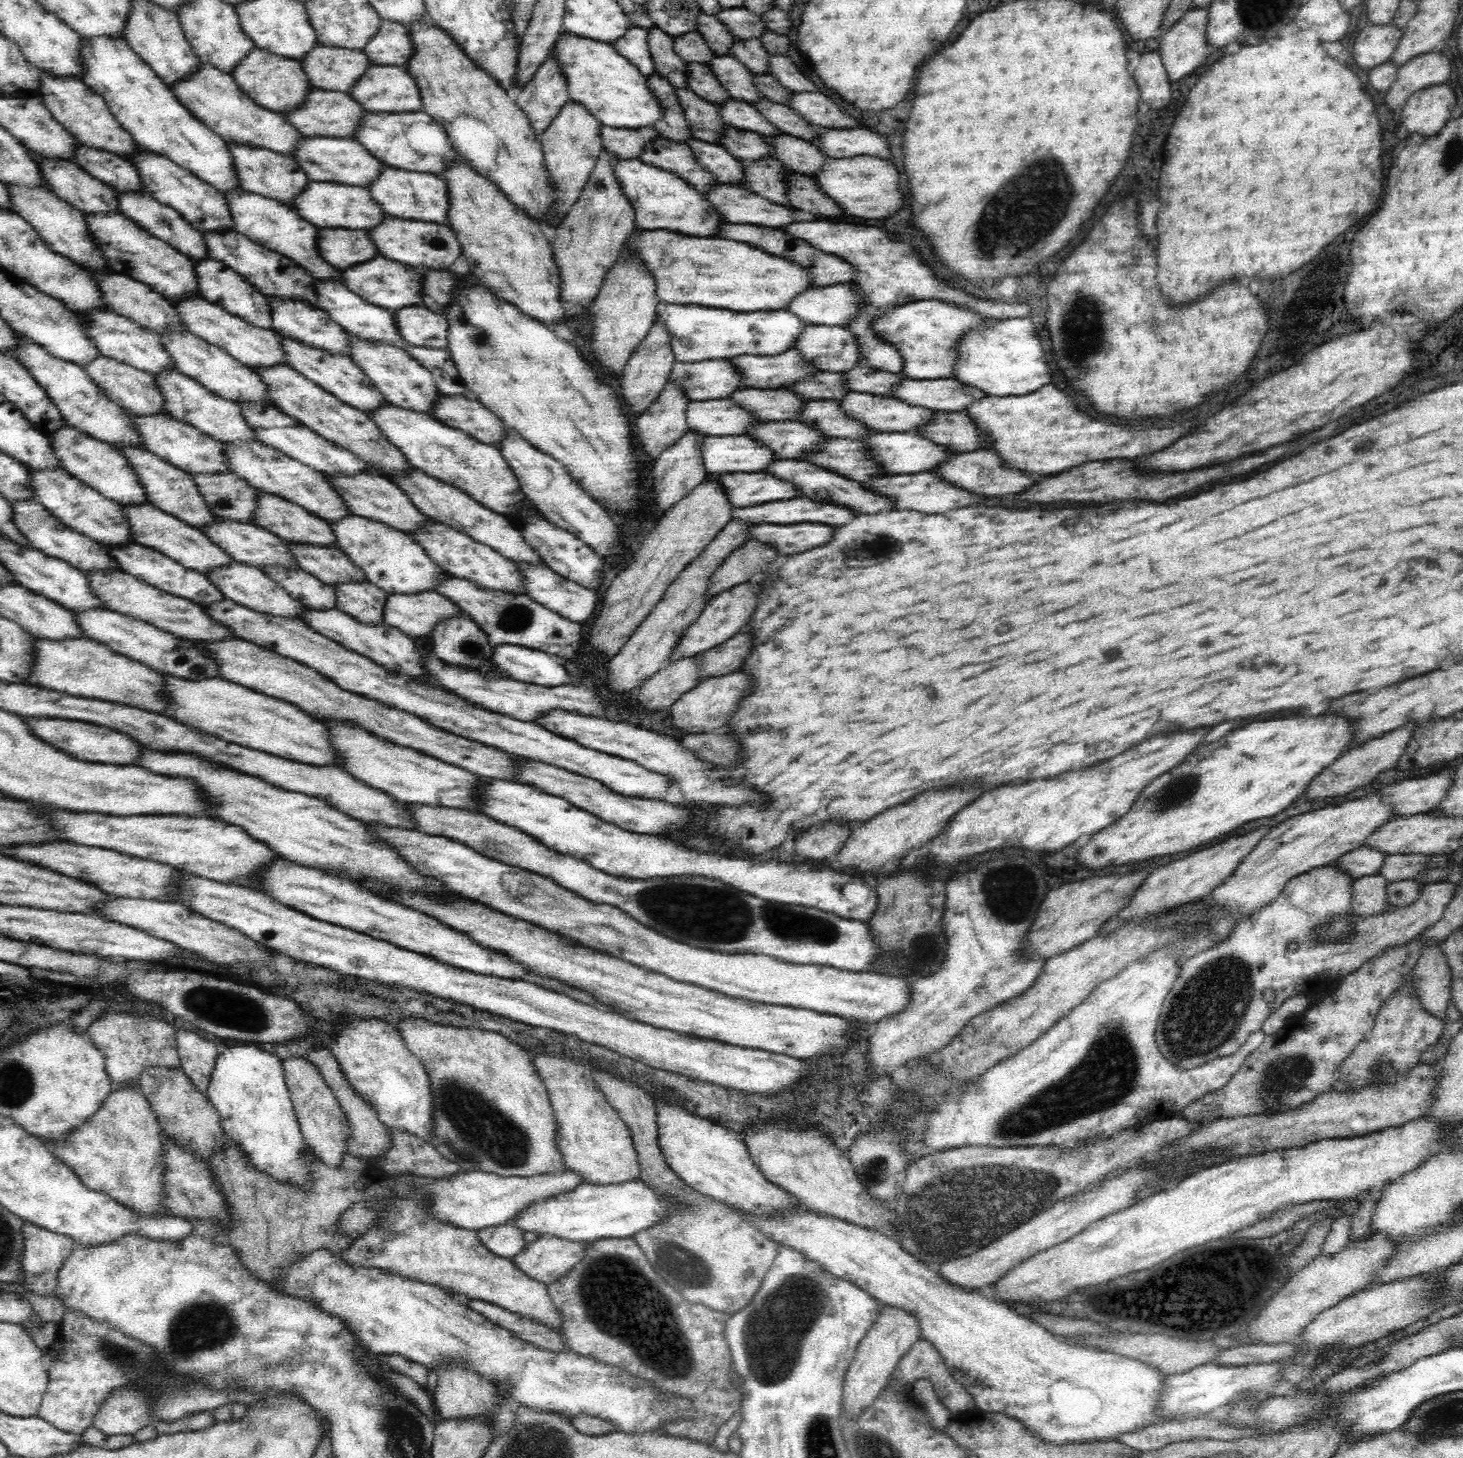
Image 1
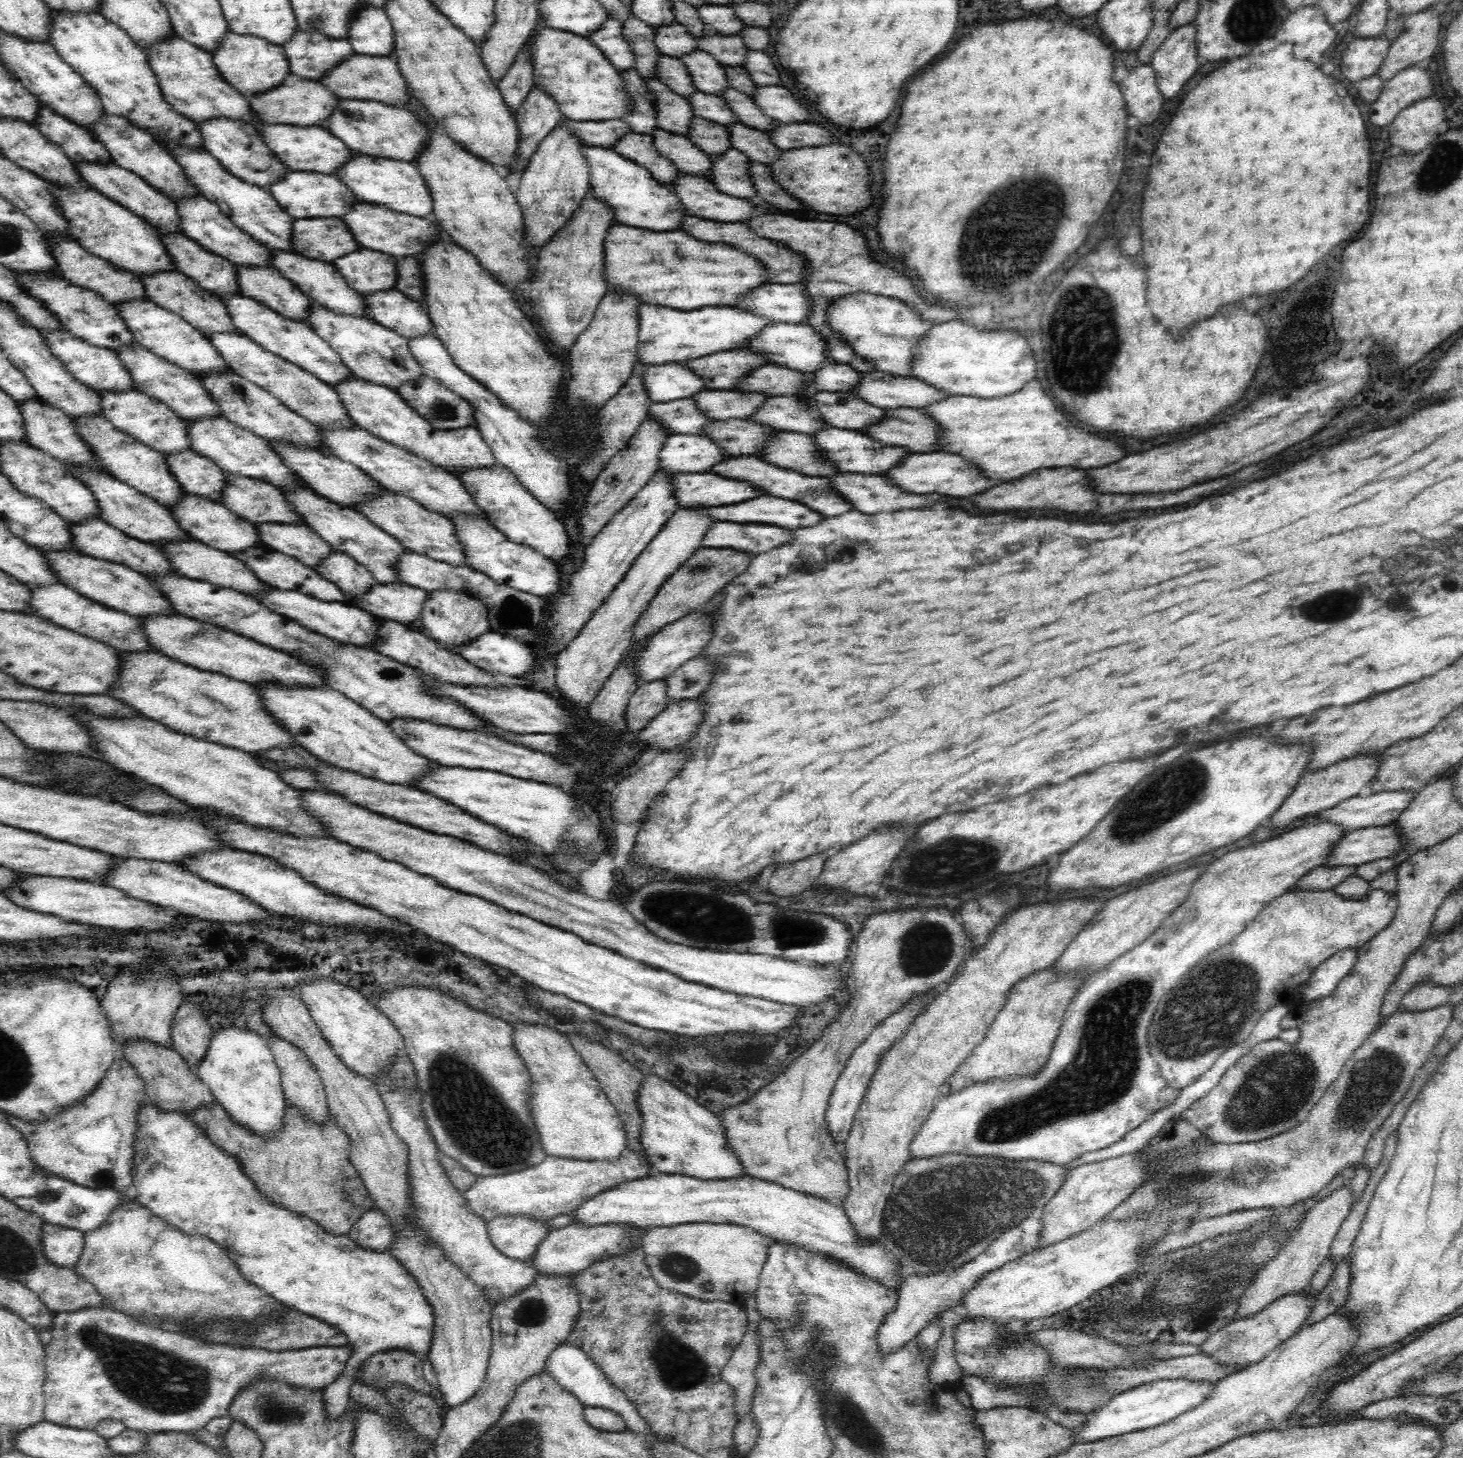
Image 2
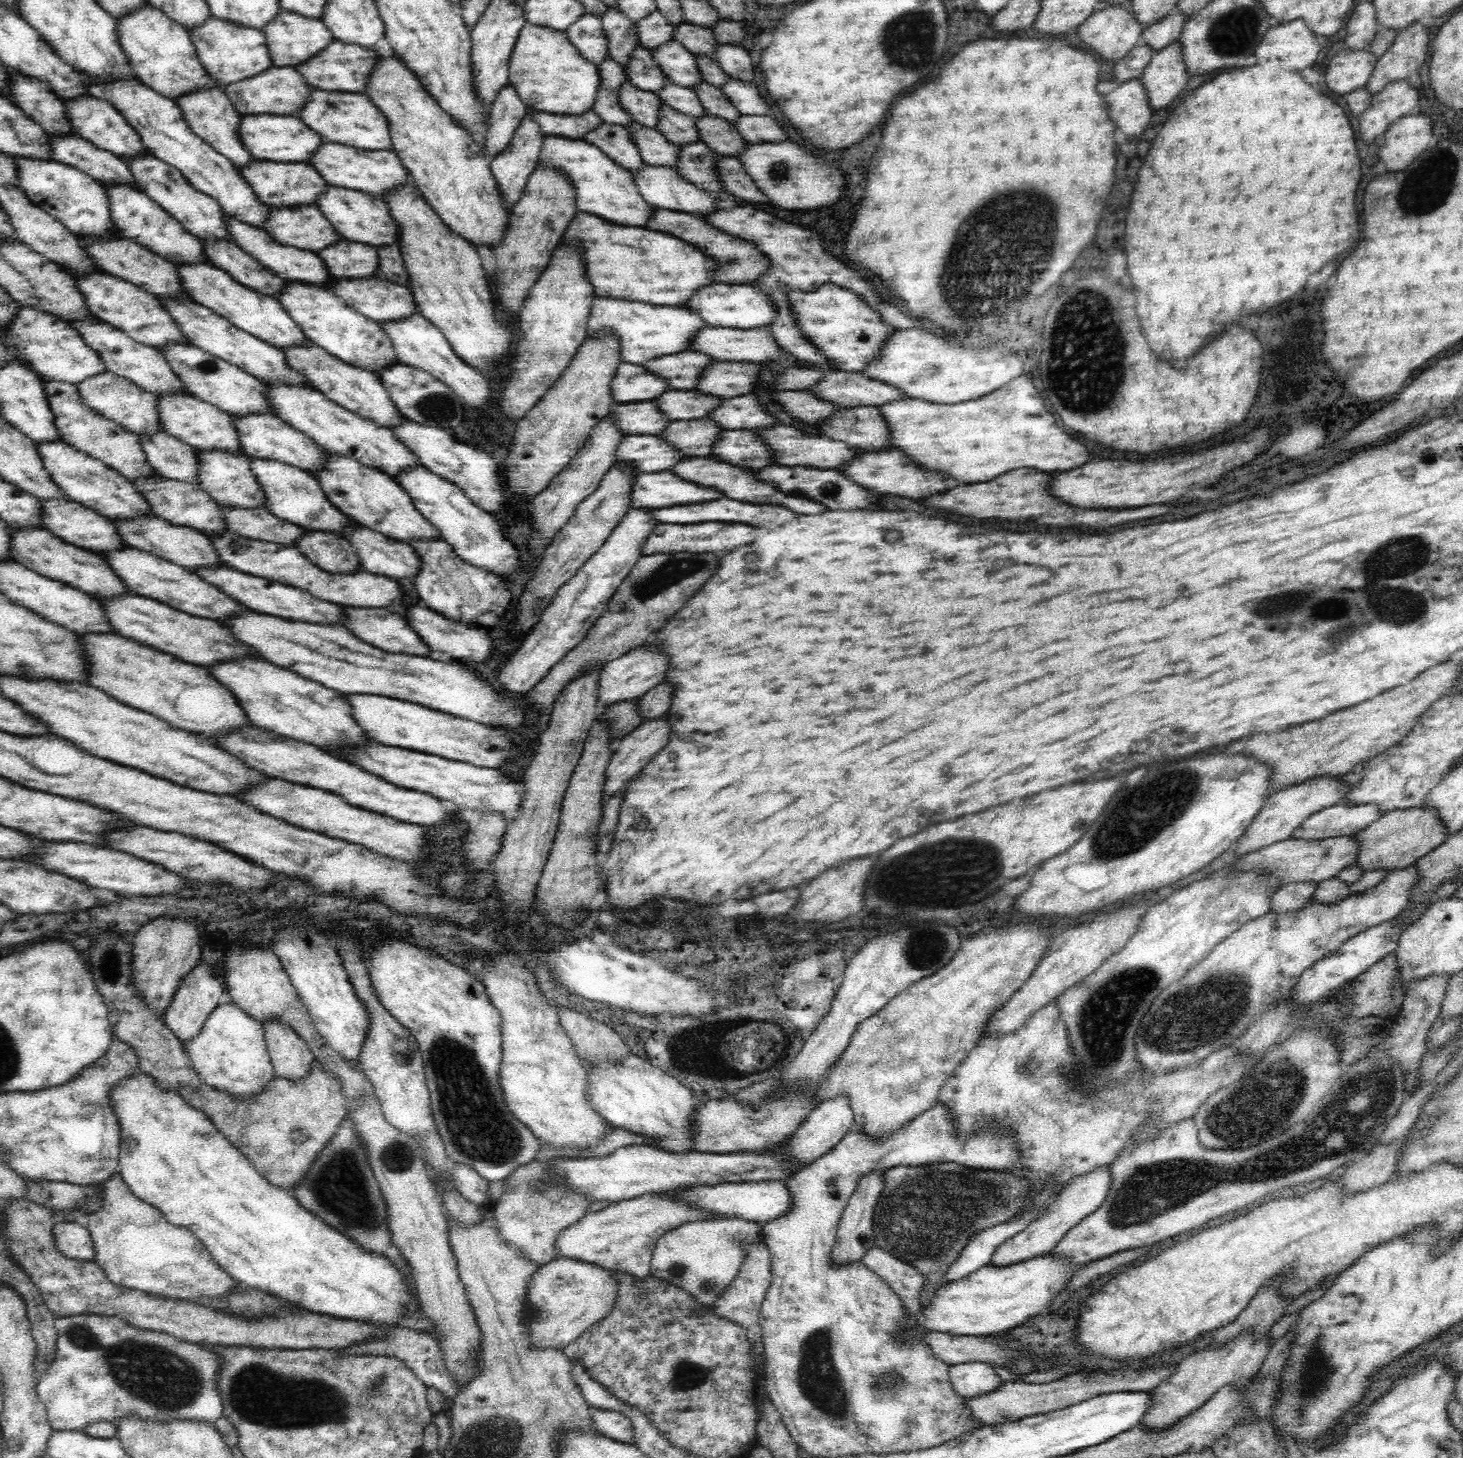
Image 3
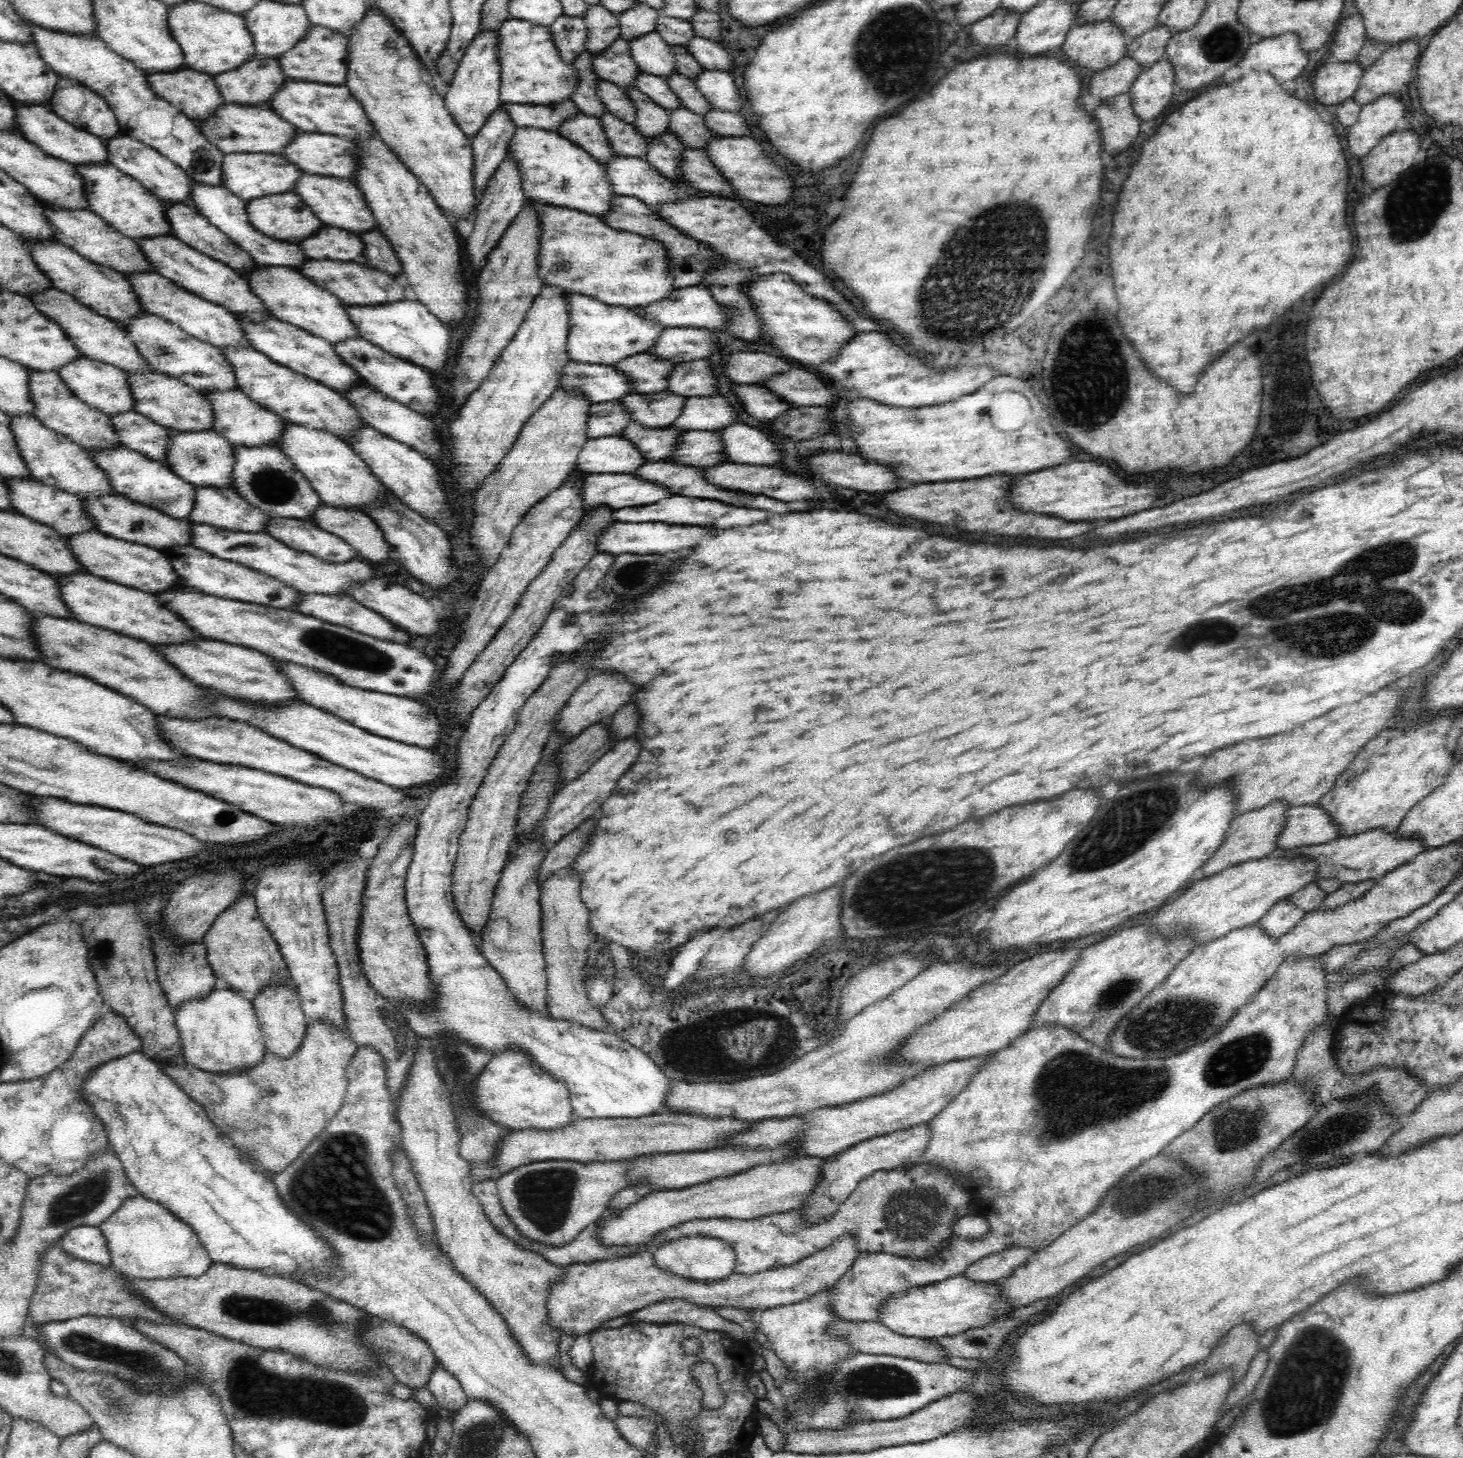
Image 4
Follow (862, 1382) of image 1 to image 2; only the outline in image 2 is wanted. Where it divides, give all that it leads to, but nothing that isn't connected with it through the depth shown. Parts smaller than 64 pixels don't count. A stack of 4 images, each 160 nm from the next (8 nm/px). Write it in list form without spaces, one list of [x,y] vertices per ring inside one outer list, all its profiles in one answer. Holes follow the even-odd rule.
[[[1030,1214],[1020,1224],[1014,1228],[1009,1228],[1006,1232],[998,1235],[998,1239],[982,1254],[976,1258],[952,1268],[948,1271],[934,1272],[928,1275],[918,1275],[909,1271],[902,1286],[897,1291],[897,1306],[882,1320],[878,1328],[877,1341],[880,1351],[884,1354],[895,1353],[910,1340],[915,1340],[917,1334],[926,1328],[934,1319],[940,1320],[941,1314],[946,1310],[958,1308],[963,1300],[963,1293],[971,1289],[979,1278],[994,1269],[1000,1268],[1003,1264],[1008,1264],[1011,1260],[1017,1259],[1037,1250],[1036,1242],[1039,1241],[1039,1230],[1042,1228],[1042,1221],[1039,1214]]]

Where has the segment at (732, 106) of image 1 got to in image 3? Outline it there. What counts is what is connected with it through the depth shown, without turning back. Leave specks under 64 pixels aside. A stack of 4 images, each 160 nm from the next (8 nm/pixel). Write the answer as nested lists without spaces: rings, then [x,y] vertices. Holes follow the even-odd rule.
[[[671,83],[670,85],[666,85],[662,90],[659,90],[657,95],[664,105],[671,106],[678,110],[678,112],[696,118],[710,115],[702,106],[702,103],[693,88],[686,88]]]

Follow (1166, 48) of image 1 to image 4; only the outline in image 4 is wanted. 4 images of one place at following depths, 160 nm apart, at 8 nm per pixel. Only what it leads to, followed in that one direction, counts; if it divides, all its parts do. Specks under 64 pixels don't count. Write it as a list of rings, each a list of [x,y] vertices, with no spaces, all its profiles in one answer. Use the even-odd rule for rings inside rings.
[[[1164,56],[1144,69],[1130,87],[1131,107],[1141,121],[1156,118],[1174,94],[1175,70]]]

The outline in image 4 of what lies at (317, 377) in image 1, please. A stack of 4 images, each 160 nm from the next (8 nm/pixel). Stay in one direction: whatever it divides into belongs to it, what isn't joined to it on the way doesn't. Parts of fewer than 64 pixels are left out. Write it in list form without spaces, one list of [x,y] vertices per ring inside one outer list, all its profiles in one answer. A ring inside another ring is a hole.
[[[173,235],[153,238],[140,238],[139,250],[147,258],[147,262],[155,268],[160,276],[173,281],[179,288],[201,297],[203,300],[222,305],[230,313],[236,315],[244,314],[251,321],[261,321],[264,317],[272,317],[273,314],[266,306],[251,292],[250,284],[242,278],[233,268],[198,252],[198,249],[190,248]]]

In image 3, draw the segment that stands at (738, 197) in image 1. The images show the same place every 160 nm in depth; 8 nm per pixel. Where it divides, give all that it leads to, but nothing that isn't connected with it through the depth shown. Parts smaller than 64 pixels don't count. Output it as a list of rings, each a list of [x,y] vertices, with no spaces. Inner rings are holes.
[[[646,166],[640,172],[633,172],[640,195],[652,207],[671,212],[686,212],[692,215],[711,214],[717,207],[716,196],[706,193],[680,176],[674,167]]]

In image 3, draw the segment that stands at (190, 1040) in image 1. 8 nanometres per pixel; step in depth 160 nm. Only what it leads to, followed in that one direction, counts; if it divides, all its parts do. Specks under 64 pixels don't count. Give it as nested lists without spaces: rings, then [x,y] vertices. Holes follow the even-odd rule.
[[[200,961],[183,979],[175,992],[170,1006],[165,1012],[164,1023],[182,1041],[182,1045],[195,1037],[207,1021],[207,1016],[220,1004],[222,999],[221,981],[217,979],[217,972],[205,962]]]

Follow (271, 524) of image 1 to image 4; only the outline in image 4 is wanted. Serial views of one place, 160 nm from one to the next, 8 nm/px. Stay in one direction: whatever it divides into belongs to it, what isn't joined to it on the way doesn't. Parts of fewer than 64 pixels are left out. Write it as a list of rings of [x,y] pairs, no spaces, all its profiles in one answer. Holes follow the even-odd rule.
[[[168,430],[167,463],[169,469],[195,488],[232,488],[231,470],[235,447],[226,437],[209,430]]]

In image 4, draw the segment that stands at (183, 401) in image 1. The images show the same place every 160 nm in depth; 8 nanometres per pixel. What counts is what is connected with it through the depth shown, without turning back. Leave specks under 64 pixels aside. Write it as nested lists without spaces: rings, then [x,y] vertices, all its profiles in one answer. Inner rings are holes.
[[[56,288],[32,294],[35,307],[48,319],[53,320],[66,333],[70,342],[81,352],[82,356],[99,360],[102,363],[114,365],[128,374],[154,372],[149,368],[143,356],[139,354],[134,342],[128,338],[123,326],[110,320],[109,317],[100,316],[93,309],[80,304],[71,295]]]

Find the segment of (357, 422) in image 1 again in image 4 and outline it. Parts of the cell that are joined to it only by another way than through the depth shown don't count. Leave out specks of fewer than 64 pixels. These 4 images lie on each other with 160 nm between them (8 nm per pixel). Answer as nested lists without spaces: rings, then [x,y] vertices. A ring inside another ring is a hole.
[[[156,272],[126,274],[126,277],[146,313],[161,316],[169,320],[170,323],[177,324],[182,331],[190,333],[190,336],[206,341],[206,343],[219,349],[234,345],[239,349],[252,348],[251,342],[243,332],[243,328],[239,326],[236,315],[230,313],[222,305],[203,300],[201,297],[179,288],[173,281],[167,280],[165,276],[160,276]]]

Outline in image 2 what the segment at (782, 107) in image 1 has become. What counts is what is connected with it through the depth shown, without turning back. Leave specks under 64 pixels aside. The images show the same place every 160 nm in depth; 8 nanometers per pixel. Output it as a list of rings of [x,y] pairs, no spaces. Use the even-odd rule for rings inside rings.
[[[728,89],[720,93],[720,95],[732,109],[732,112],[736,113],[739,122],[742,122],[747,127],[766,132],[775,124],[774,120],[759,110],[754,99],[747,94],[738,90]]]

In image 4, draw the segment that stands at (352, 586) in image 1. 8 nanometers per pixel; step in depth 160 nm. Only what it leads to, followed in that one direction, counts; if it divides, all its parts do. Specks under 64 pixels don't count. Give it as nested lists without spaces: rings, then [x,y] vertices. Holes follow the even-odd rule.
[[[271,517],[267,521],[266,532],[294,550],[310,553],[328,563],[347,563],[356,560],[358,556],[355,548],[345,540],[322,530],[311,520]]]

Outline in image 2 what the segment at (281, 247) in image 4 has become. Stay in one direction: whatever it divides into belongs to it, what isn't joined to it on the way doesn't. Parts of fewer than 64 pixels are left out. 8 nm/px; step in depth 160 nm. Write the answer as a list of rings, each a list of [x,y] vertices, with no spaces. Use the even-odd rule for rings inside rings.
[[[274,249],[270,251],[271,266],[280,271],[284,278],[290,280],[310,300],[316,301],[333,313],[349,314],[351,317],[363,317],[371,320],[367,314],[367,307],[364,306],[364,296],[349,288],[333,263],[312,260],[304,255],[298,255],[298,252],[288,253]]]

